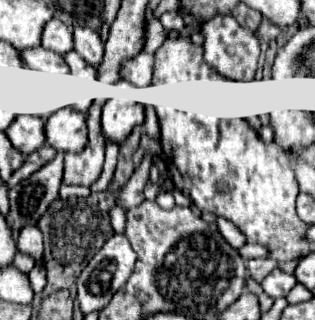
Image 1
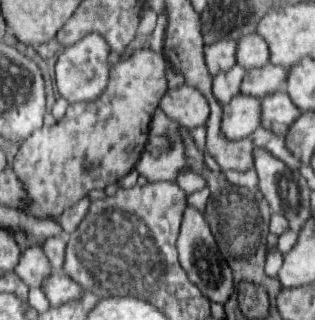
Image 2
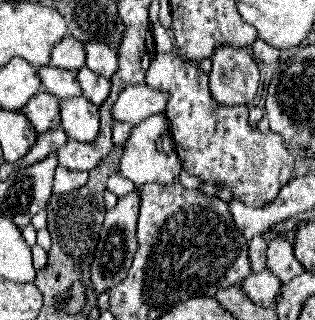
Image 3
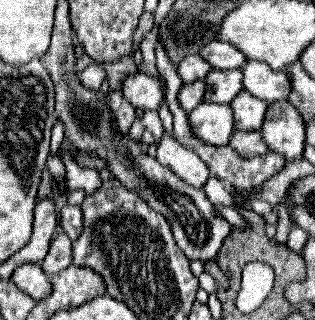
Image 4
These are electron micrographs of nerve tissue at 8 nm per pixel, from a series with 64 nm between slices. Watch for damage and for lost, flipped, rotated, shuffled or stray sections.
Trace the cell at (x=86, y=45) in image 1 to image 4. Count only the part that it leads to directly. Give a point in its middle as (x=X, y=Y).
(x=195, y=68)

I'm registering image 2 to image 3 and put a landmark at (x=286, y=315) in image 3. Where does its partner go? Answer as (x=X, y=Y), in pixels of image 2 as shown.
(x=28, y=315)

